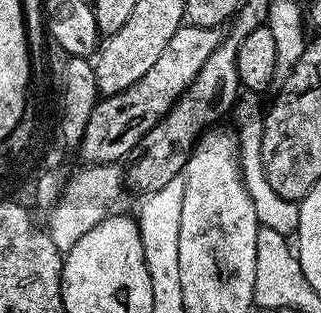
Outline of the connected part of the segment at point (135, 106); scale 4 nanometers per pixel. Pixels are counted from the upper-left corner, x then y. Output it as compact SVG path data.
M184 25L172 33L172 41L168 41L159 59L152 64L152 69L148 69L148 73L144 73L136 85L128 85L124 93L99 98L80 144L81 162L86 165L114 165L119 162L117 159L125 160L134 146L172 110L175 101L189 89L190 82L196 73L200 73L204 61L222 44L223 38L223 32L216 27Z

